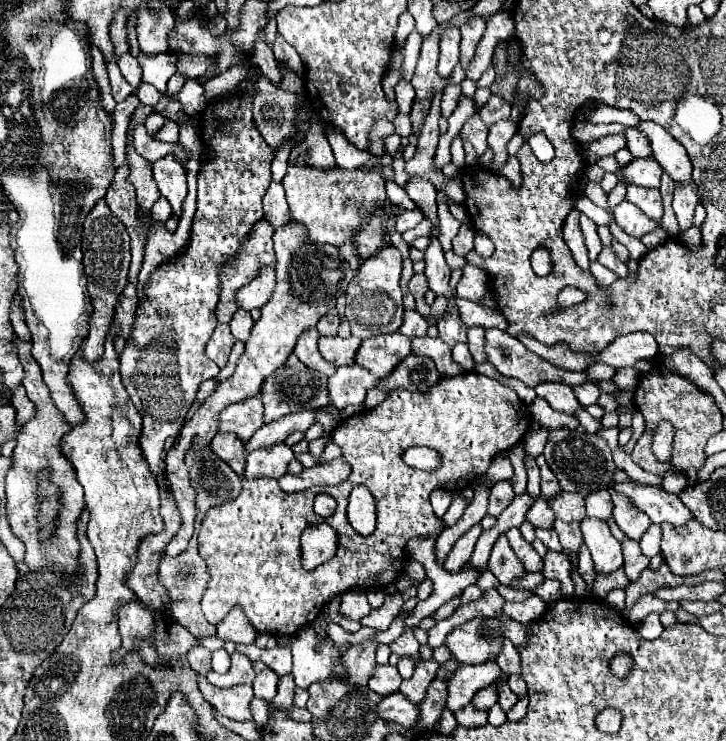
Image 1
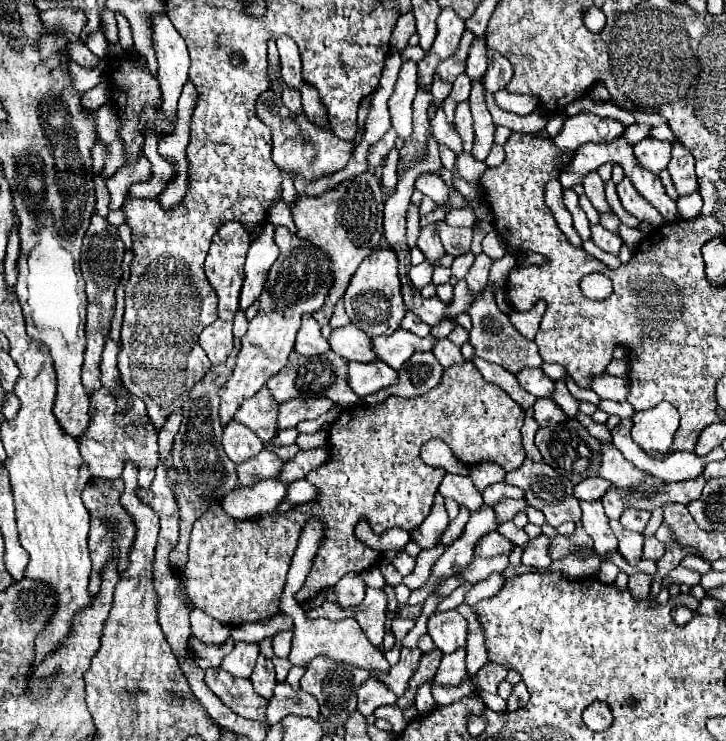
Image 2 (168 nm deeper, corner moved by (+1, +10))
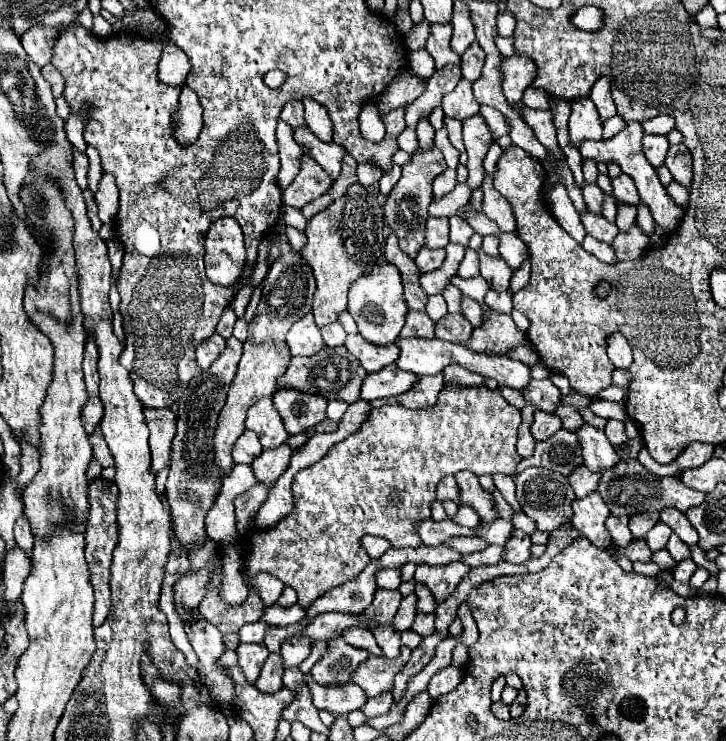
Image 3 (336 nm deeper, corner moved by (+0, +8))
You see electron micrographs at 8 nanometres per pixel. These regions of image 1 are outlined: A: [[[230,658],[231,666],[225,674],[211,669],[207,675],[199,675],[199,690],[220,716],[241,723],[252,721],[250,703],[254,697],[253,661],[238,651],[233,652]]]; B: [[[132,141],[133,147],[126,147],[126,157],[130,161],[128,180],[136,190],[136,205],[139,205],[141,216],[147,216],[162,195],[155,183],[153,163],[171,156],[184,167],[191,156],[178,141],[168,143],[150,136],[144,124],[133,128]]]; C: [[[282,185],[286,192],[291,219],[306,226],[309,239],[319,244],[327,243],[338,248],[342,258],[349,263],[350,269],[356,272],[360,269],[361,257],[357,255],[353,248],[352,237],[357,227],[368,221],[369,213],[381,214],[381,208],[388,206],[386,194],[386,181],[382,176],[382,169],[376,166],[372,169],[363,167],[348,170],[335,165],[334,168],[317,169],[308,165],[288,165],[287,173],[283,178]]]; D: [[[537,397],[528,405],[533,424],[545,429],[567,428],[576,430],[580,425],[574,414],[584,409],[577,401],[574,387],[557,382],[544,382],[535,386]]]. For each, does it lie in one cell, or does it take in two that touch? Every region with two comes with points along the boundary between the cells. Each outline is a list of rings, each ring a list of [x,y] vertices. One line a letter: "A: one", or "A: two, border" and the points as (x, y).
A: two, border (206, 675), (210, 683), (219, 687), (238, 683), (251, 685)
B: two, border (133, 146), (137, 152), (154, 162)
C: one
D: two, border (537, 397), (542, 397), (555, 409), (573, 415)

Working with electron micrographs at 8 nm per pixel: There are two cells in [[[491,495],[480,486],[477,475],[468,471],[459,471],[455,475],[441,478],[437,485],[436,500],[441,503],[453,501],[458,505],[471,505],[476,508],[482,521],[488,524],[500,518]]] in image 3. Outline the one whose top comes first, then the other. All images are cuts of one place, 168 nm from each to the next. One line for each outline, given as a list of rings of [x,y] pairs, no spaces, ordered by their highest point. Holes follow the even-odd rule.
[[[459,471],[454,475],[460,488],[462,505],[467,504],[476,508],[483,522],[491,523],[499,517],[495,510],[495,502],[490,492],[486,492],[479,482],[478,476],[468,471]]]
[[[447,475],[441,478],[437,485],[436,500],[438,502],[453,501],[462,505],[460,488],[454,475]]]

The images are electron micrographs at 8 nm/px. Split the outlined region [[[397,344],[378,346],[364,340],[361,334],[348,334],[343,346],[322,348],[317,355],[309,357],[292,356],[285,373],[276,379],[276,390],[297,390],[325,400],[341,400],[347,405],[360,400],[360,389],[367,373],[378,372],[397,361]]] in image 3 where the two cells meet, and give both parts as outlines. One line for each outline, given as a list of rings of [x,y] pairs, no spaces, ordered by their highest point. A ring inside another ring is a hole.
[[[348,334],[344,342],[348,353],[358,360],[367,373],[378,372],[397,361],[399,348],[397,344],[378,346],[364,340],[361,334]]]
[[[345,345],[338,348],[322,348],[317,355],[309,357],[292,356],[285,373],[276,379],[276,390],[297,390],[325,400],[341,400],[347,405],[360,400],[360,389],[367,371],[354,356],[348,353]]]

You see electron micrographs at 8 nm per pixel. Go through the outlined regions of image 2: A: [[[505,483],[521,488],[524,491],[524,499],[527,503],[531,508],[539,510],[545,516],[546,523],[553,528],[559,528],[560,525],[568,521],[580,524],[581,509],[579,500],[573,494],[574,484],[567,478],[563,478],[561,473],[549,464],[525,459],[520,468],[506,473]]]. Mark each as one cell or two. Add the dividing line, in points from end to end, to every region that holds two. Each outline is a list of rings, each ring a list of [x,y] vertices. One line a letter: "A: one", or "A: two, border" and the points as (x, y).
A: one

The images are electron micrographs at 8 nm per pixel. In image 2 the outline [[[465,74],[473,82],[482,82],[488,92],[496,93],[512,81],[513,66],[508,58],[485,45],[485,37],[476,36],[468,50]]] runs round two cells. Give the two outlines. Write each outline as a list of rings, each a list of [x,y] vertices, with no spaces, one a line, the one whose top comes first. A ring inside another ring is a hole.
[[[476,36],[468,50],[465,74],[473,82],[482,82],[488,67],[485,37]]]
[[[489,47],[486,48],[486,53],[488,67],[483,76],[483,88],[493,93],[503,91],[513,78],[512,63],[504,55],[492,51]]]

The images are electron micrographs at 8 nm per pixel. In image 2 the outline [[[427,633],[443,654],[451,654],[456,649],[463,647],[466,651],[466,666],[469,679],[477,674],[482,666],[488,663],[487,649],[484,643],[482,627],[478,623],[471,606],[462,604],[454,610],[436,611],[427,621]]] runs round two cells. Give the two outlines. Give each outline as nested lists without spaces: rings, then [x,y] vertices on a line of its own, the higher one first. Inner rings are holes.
[[[462,604],[461,606],[456,607],[456,610],[464,619],[466,619],[467,623],[466,645],[464,647],[466,651],[465,661],[468,677],[469,679],[472,679],[472,677],[477,674],[478,670],[488,663],[484,635],[482,627],[478,623],[474,612],[472,612],[471,606]]]
[[[456,609],[436,611],[428,618],[427,633],[435,647],[443,654],[451,654],[466,645],[466,619]]]

